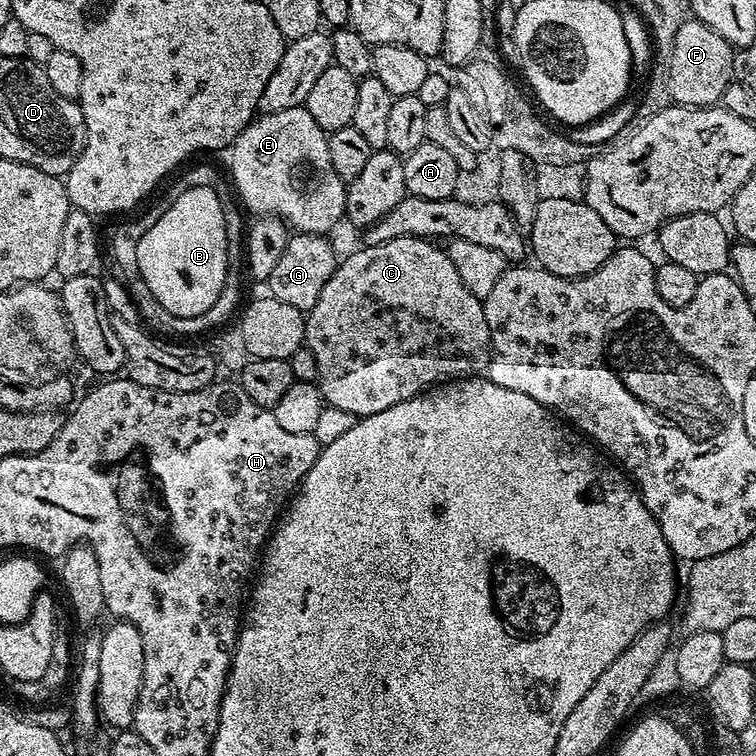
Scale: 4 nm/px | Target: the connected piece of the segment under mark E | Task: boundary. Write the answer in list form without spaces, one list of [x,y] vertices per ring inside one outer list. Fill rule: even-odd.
[[[301,106],[257,115],[242,130],[242,134],[236,136],[236,141],[231,144],[228,154],[232,184],[236,187],[241,202],[250,211],[256,212],[252,214],[275,216],[296,232],[317,234],[331,233],[331,228],[339,220],[345,219],[344,207],[348,193],[346,182],[330,162],[328,133],[322,130],[322,126],[318,126],[318,122],[314,122],[314,118],[310,118],[307,108]]]

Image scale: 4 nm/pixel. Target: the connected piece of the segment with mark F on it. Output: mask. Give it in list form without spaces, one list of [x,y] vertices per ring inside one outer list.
[[[695,18],[685,19],[678,28],[671,57],[666,62],[668,72],[664,83],[669,99],[678,106],[713,107],[724,96],[726,86],[733,81],[734,49],[728,40]]]

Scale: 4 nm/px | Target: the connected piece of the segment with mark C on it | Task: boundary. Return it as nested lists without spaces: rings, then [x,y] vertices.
[[[423,236],[390,238],[390,242],[360,246],[357,252],[350,253],[345,260],[343,257],[337,263],[330,282],[322,286],[322,294],[318,294],[318,302],[314,302],[314,306],[306,313],[304,322],[304,344],[314,354],[314,362],[318,362],[316,380],[327,407],[346,410],[358,418],[378,414],[382,410],[390,410],[390,406],[398,406],[398,402],[406,402],[420,395],[421,392],[441,382],[476,378],[487,369],[492,343],[490,330],[486,326],[486,314],[481,297],[470,294],[470,290],[466,290],[462,278],[458,278],[458,270],[454,270],[454,262],[450,262],[447,251],[436,244],[439,243]]]

